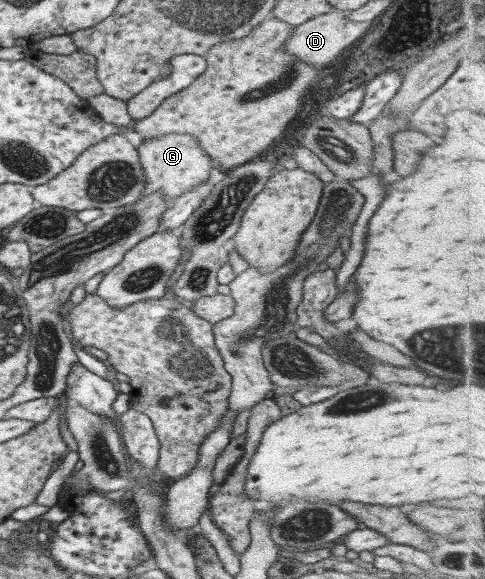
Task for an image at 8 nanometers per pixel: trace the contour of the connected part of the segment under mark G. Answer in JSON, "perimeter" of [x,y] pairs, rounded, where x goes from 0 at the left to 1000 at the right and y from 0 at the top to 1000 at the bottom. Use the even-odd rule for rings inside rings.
{"perimeter":[[[346,231],[293,244],[285,250],[282,266],[301,316],[289,344],[326,330],[348,354],[384,330],[423,314],[439,287],[408,252],[408,244],[390,233]]]}

